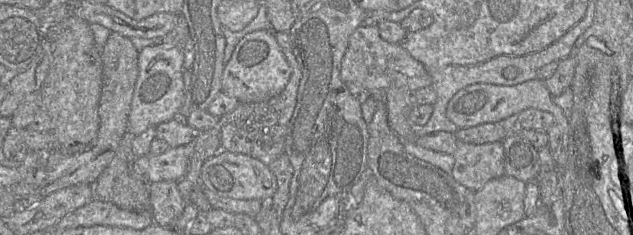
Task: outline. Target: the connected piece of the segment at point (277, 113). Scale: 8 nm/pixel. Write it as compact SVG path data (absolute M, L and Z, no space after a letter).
M276 32L275 37L291 68L290 79L284 90L264 102L239 103L233 111L219 118L221 149L251 156L265 165L270 164L284 152L286 129L295 109L301 79L301 71L292 51L289 33Z

